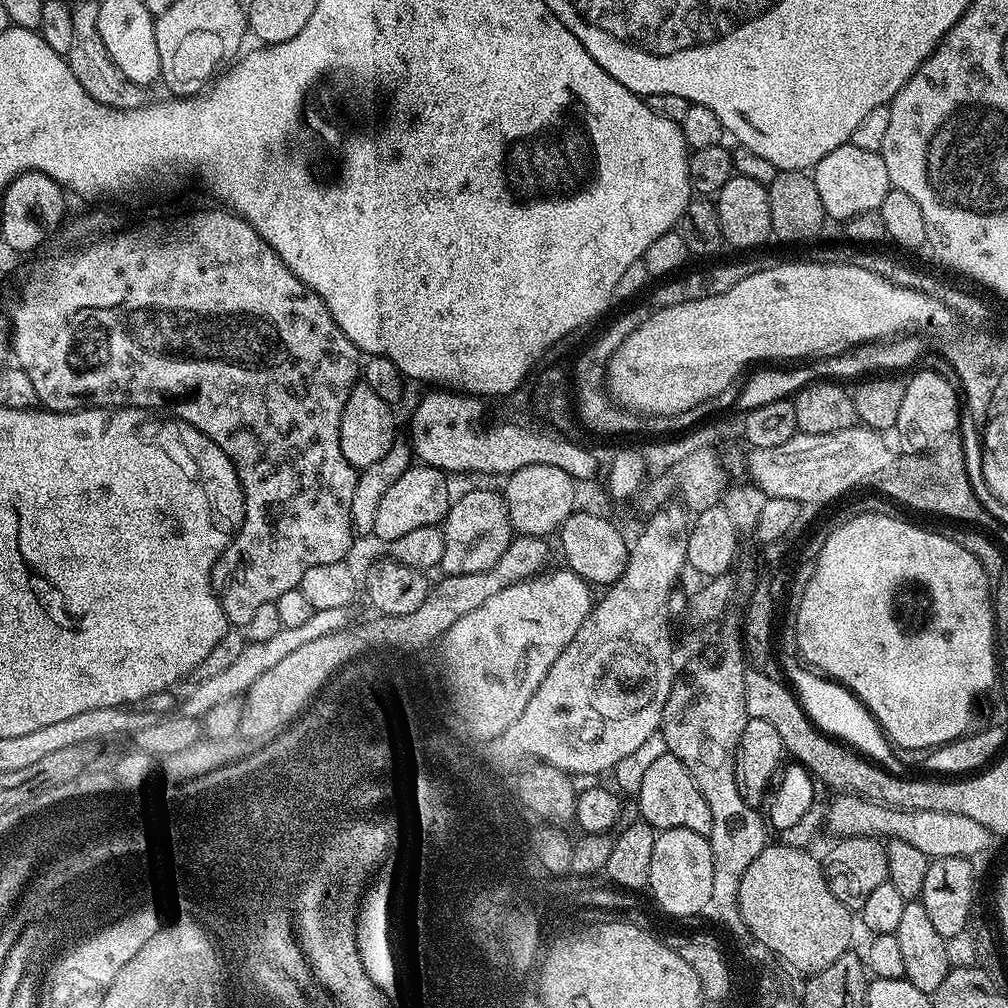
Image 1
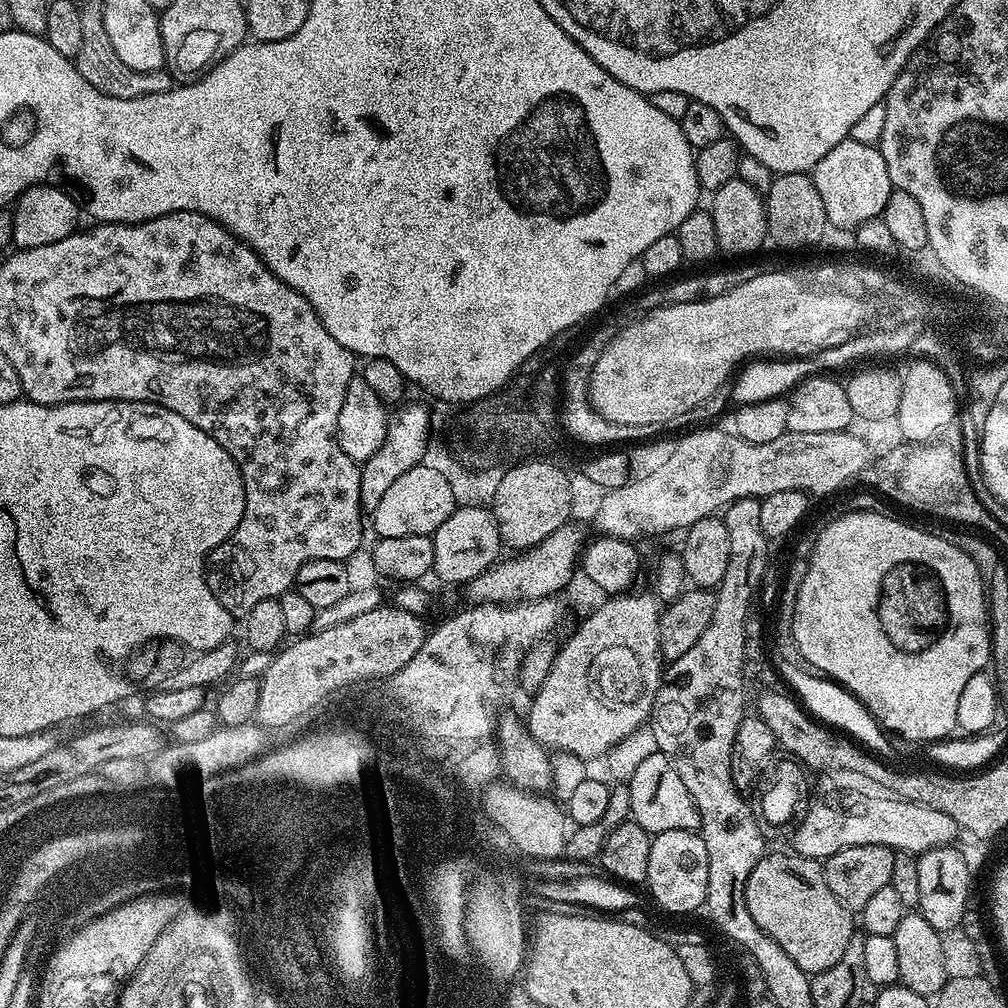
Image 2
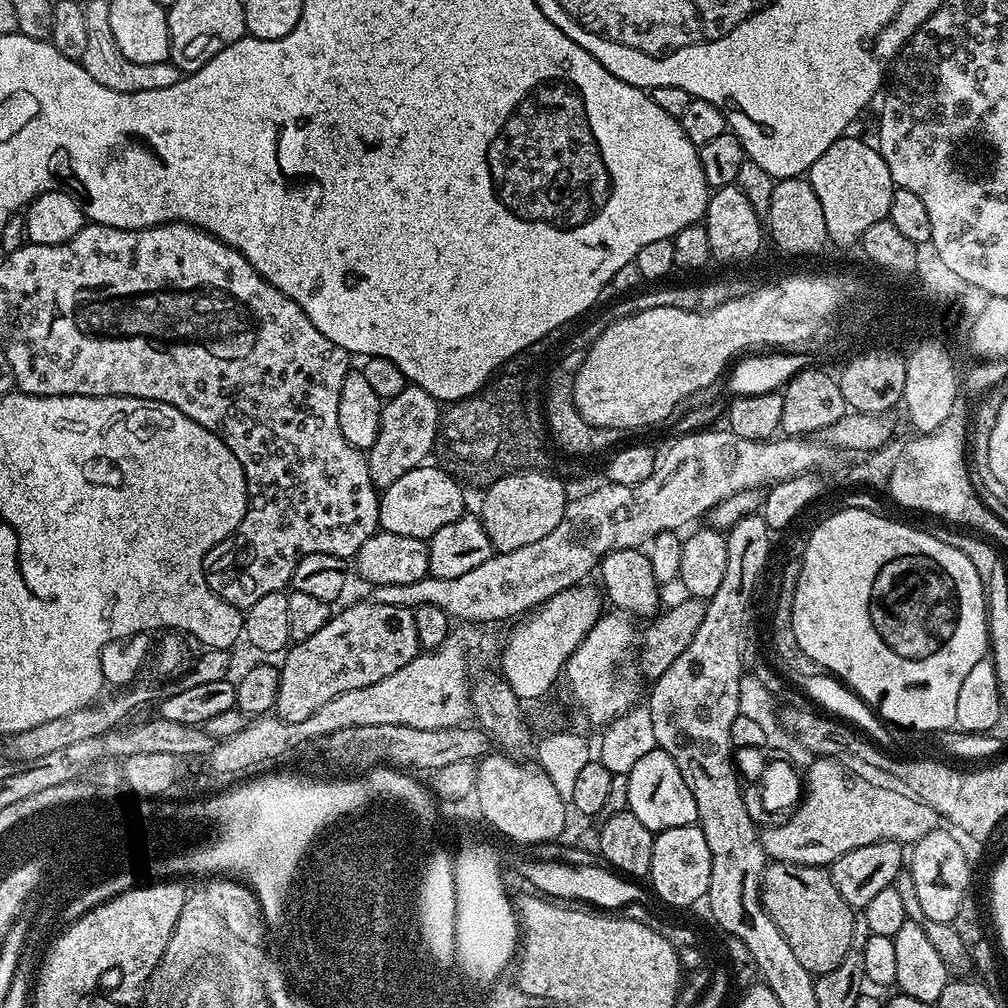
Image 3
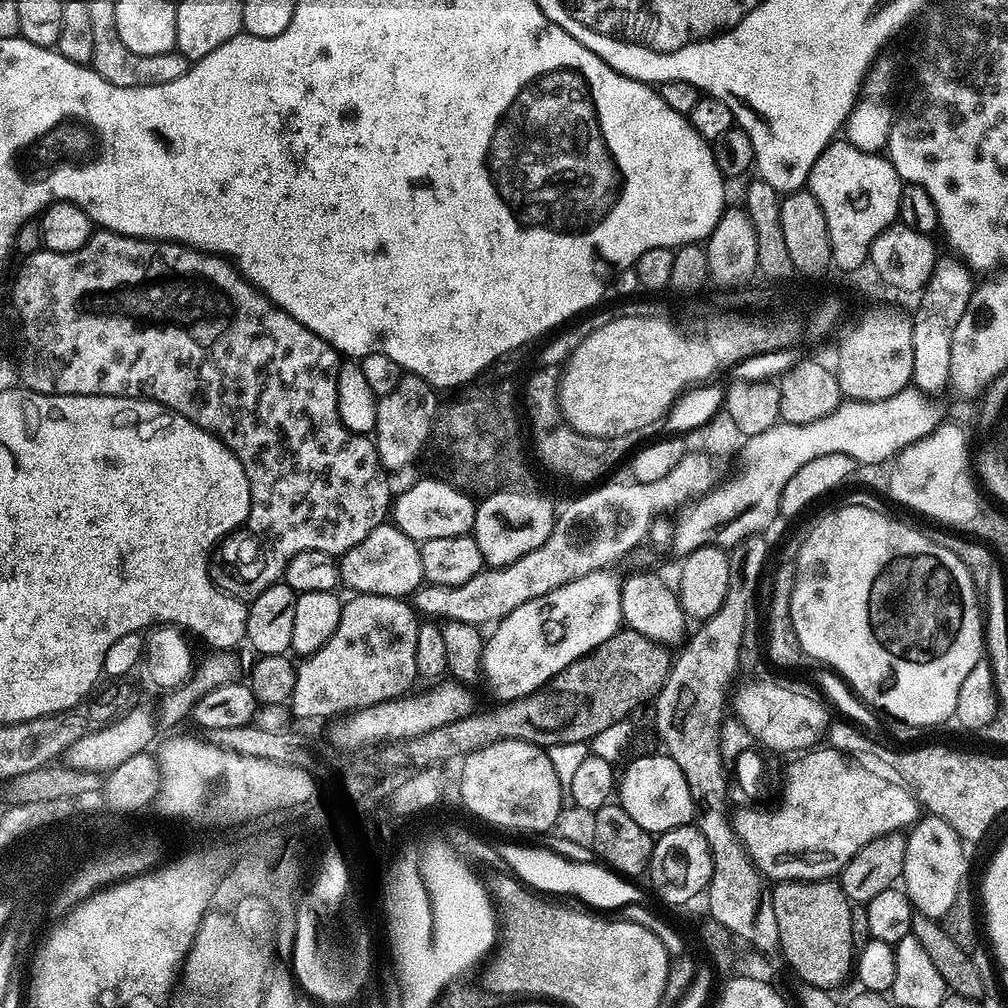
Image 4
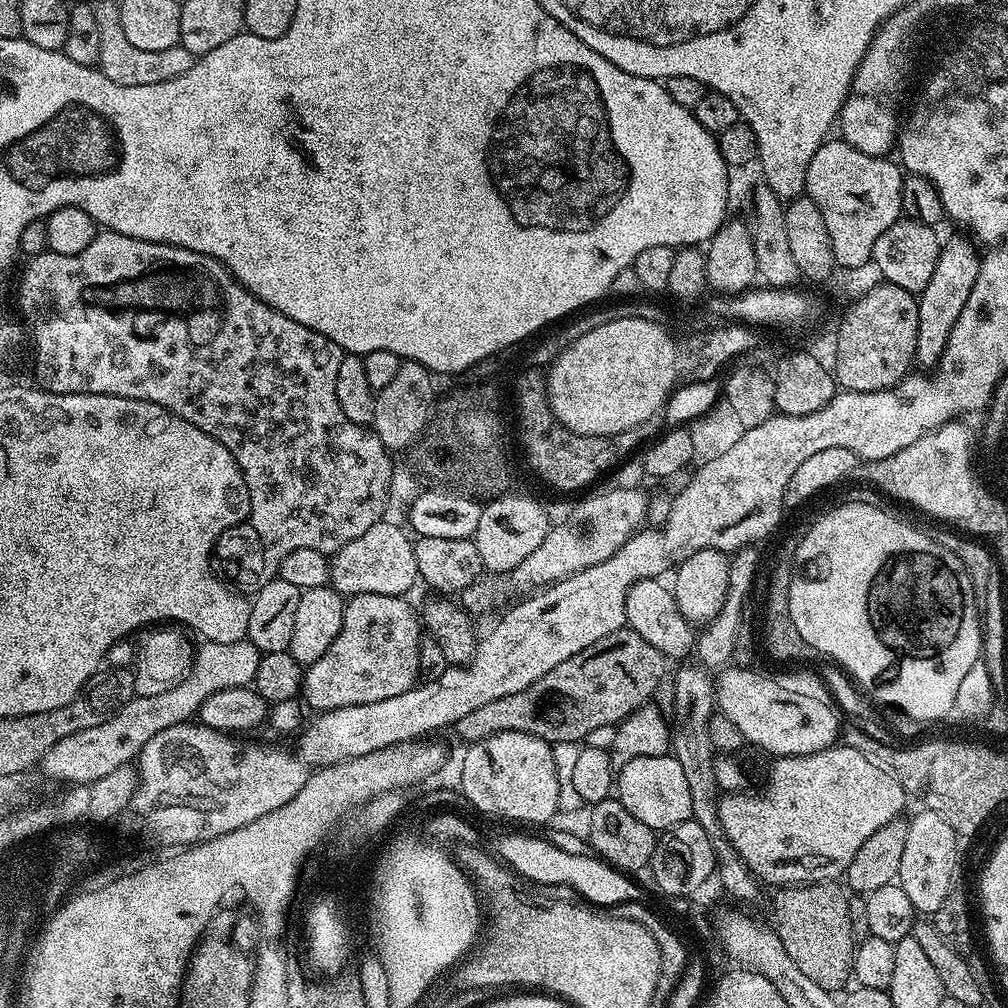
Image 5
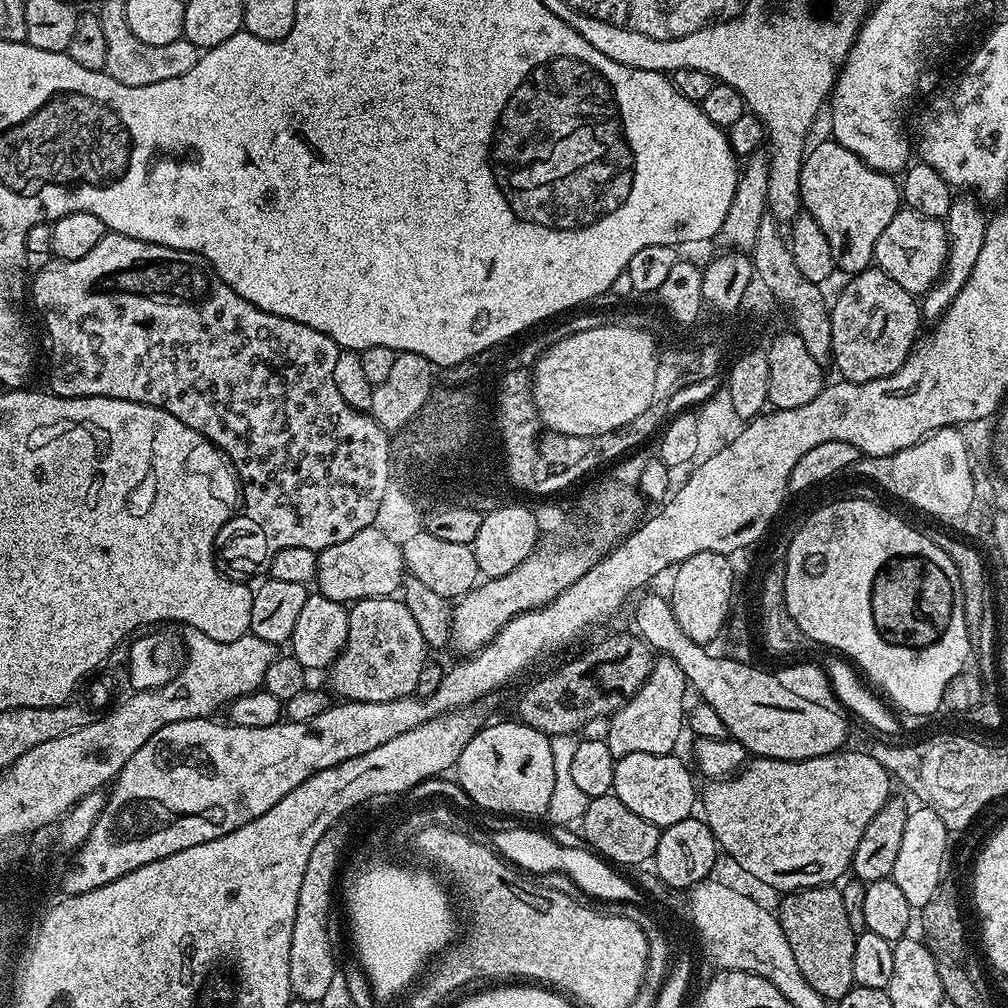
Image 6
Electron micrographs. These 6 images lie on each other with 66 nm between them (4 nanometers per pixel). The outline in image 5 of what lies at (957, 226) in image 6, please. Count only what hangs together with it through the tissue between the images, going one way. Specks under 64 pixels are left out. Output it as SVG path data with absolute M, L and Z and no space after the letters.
M967 235L952 236L945 239L940 246L938 262L934 262L934 274L930 274L930 282L920 293L916 305L918 306L918 338L916 339L915 363L924 370L935 369L940 363L940 356L962 312L966 306L966 298L970 298L970 290L974 290L974 282L978 278L981 259L976 256L977 245Z

